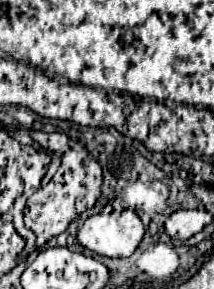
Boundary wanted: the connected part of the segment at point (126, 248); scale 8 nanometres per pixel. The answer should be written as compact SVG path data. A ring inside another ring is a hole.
M134 210L94 214L78 228L78 242L94 254L128 258L140 244L144 226Z

